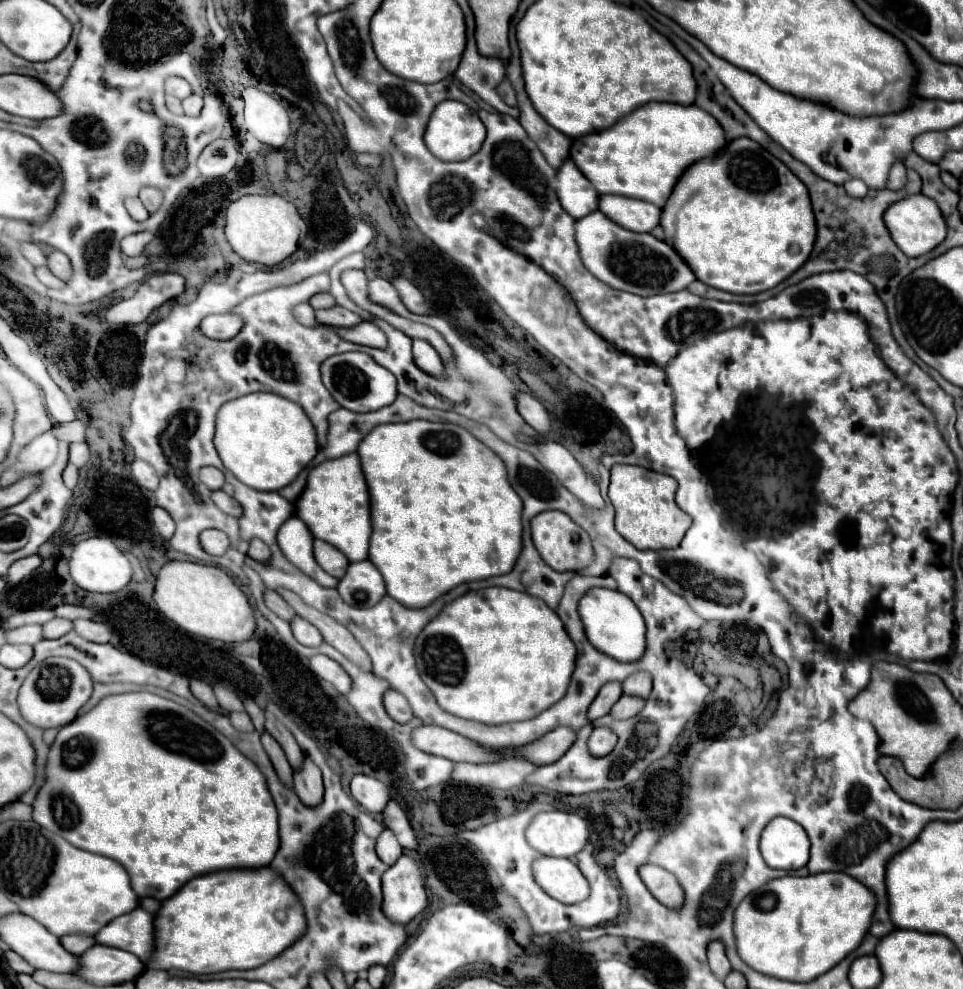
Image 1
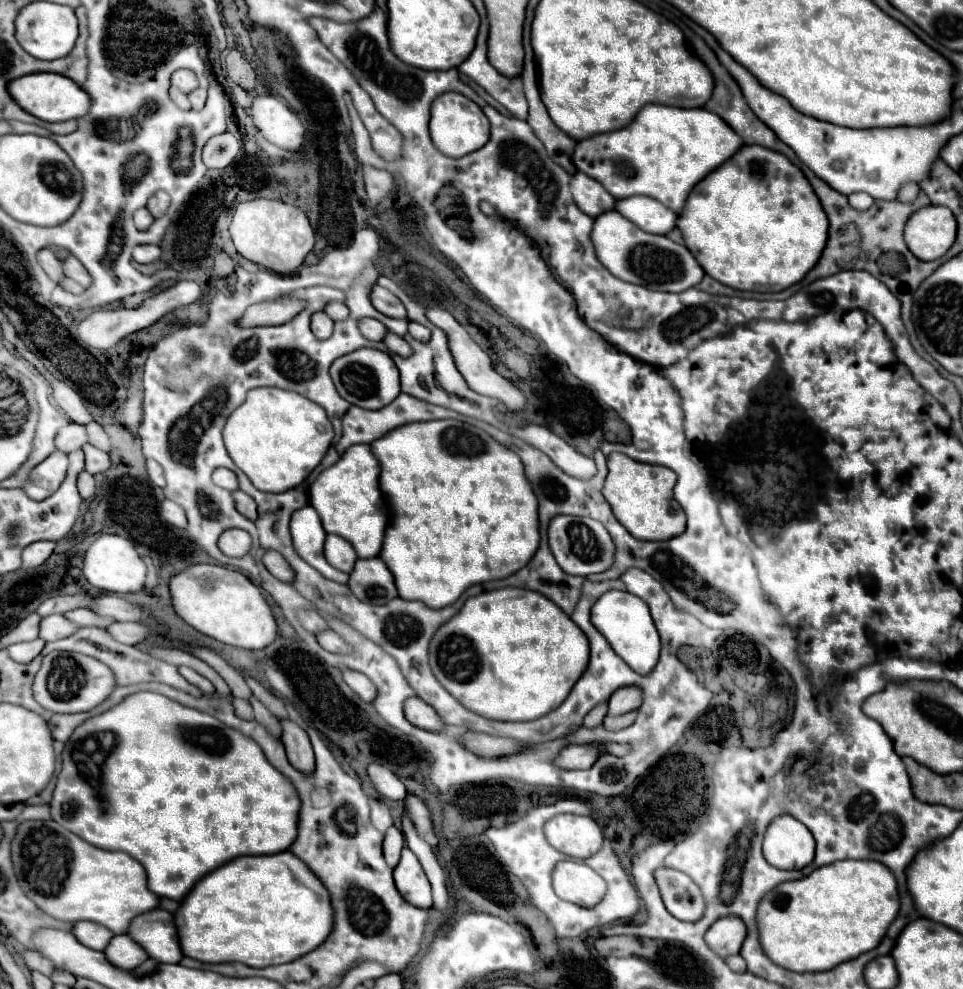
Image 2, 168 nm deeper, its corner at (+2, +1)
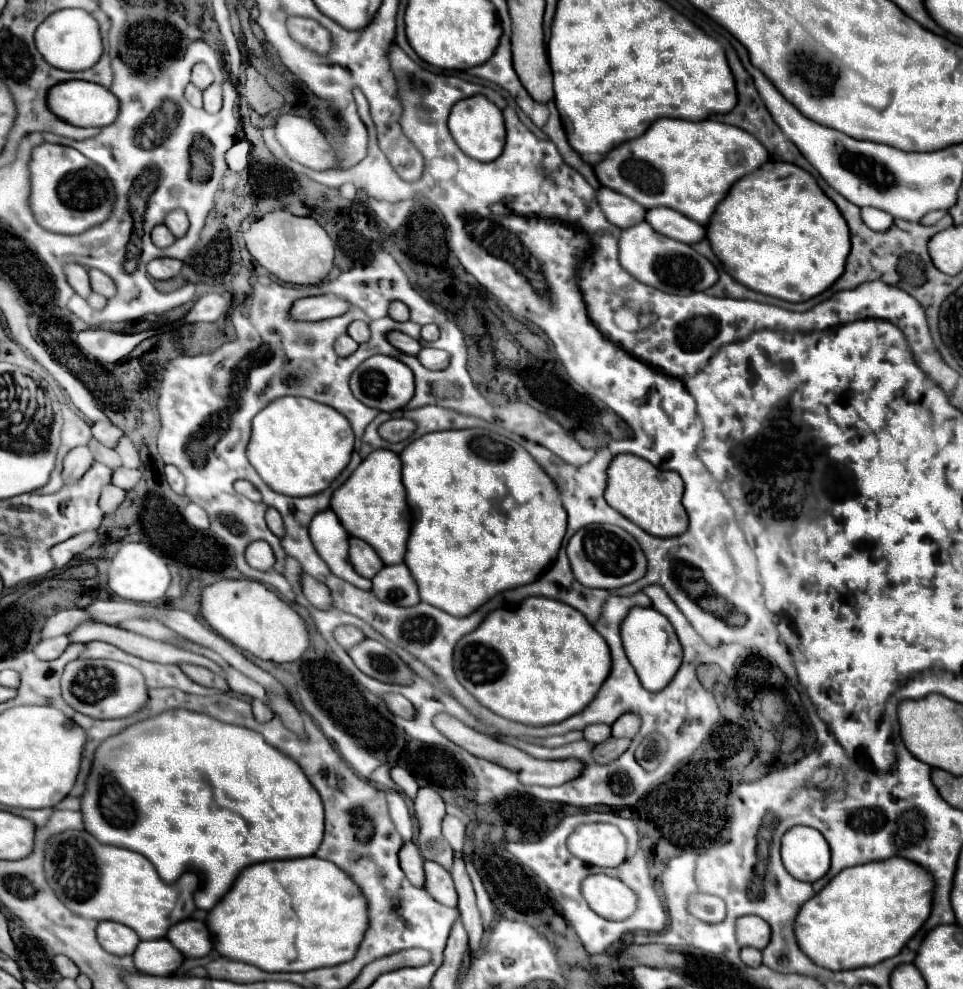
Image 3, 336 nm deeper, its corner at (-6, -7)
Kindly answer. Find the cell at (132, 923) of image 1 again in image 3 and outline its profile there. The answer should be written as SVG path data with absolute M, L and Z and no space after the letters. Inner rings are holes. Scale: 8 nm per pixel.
M181 920L179 924L173 924L165 938L183 954L183 958L203 958L213 948L211 934L205 922L199 920Z

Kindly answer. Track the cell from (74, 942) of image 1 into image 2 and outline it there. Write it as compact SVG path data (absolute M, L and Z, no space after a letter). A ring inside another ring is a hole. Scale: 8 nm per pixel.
M81 920L75 924L73 928L73 934L77 936L77 940L93 950L103 950L111 938L115 936L111 930L107 930L107 926L101 926L101 924L95 924L95 922L87 922L87 920Z

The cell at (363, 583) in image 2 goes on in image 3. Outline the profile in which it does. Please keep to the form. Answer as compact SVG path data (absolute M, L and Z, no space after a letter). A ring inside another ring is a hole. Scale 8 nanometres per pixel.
M405 564L383 566L373 578L373 592L379 600L395 604L395 606L415 606L419 604L417 584L409 574Z

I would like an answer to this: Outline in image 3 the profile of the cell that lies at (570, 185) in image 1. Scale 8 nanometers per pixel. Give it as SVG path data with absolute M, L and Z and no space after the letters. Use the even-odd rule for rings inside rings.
M599 188L597 200L599 200L601 212L605 212L605 218L619 228L639 224L645 216L645 210L635 200L629 200L627 196L623 196L611 188Z

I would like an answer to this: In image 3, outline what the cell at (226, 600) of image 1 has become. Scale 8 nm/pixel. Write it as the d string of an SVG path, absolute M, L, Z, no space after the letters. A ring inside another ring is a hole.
M217 580L201 590L201 616L211 630L233 646L273 662L293 662L309 646L307 628L301 616L283 600L255 580Z

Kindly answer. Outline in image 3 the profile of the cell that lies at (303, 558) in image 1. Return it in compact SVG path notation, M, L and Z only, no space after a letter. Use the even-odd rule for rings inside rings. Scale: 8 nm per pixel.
M323 510L315 514L309 524L309 536L311 536L311 542L315 544L317 554L325 560L325 564L335 576L343 578L345 582L361 590L371 590L371 580L359 576L347 558L349 534L337 520L335 512Z

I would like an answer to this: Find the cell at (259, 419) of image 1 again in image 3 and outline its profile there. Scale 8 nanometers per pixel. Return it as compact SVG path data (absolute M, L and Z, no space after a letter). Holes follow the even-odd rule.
M283 396L253 418L247 458L271 490L287 496L313 496L325 490L349 464L353 440L347 418L331 406L309 398Z

